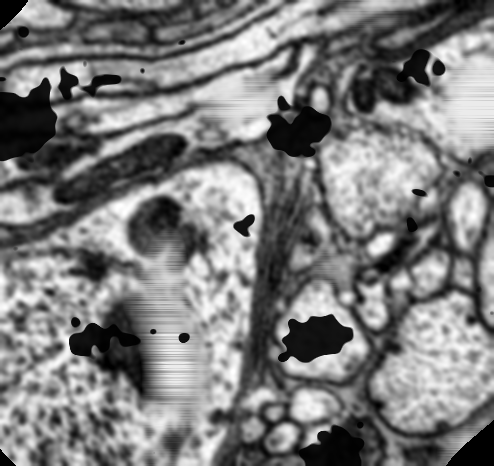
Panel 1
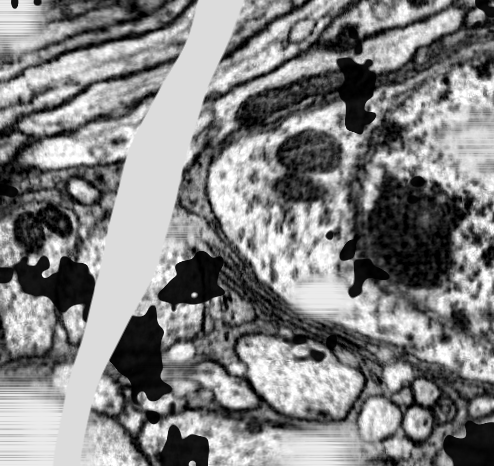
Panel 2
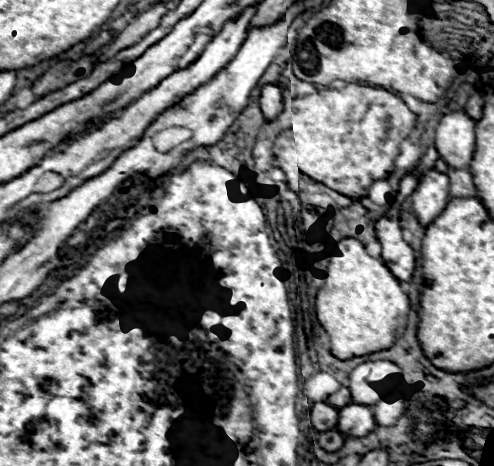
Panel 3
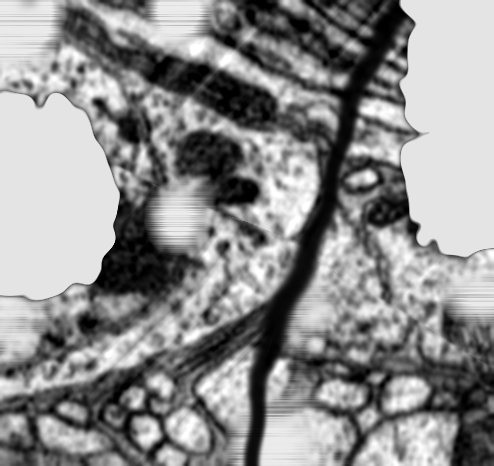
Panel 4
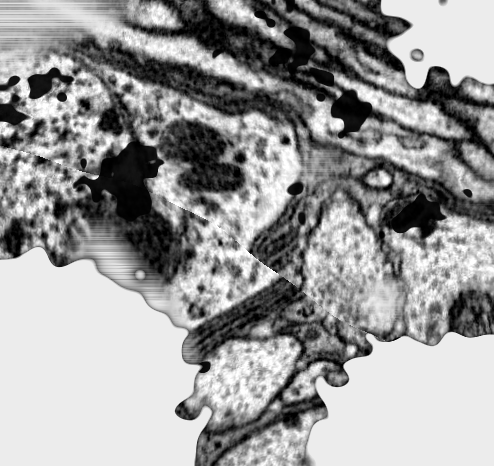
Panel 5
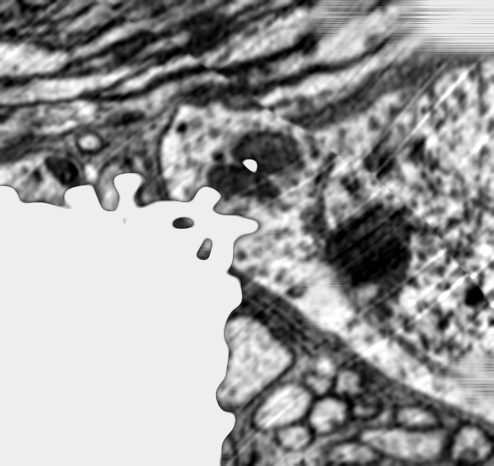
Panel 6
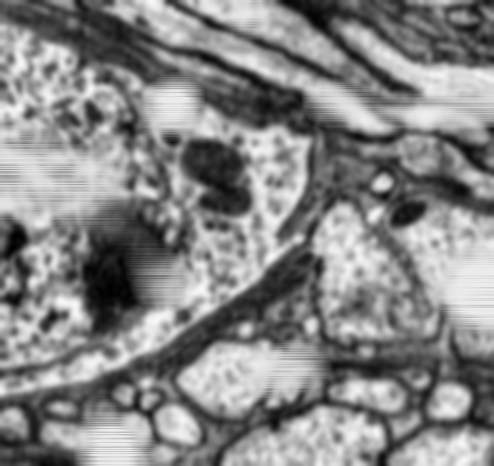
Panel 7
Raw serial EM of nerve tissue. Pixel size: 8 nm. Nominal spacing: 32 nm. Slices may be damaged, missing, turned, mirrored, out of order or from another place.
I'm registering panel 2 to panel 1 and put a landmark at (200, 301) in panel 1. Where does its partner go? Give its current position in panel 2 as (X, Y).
(321, 246)

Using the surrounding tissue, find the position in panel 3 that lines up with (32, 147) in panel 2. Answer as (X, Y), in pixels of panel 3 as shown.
(250, 46)

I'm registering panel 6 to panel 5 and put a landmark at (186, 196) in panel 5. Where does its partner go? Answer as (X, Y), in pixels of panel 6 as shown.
(277, 206)

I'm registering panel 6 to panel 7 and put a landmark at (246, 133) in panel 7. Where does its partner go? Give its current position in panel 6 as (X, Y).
(239, 114)

